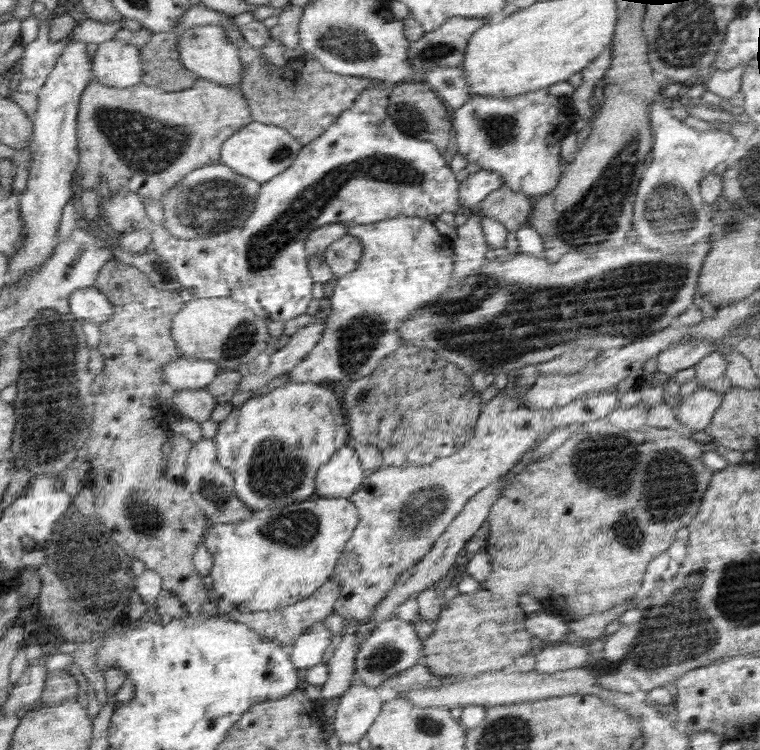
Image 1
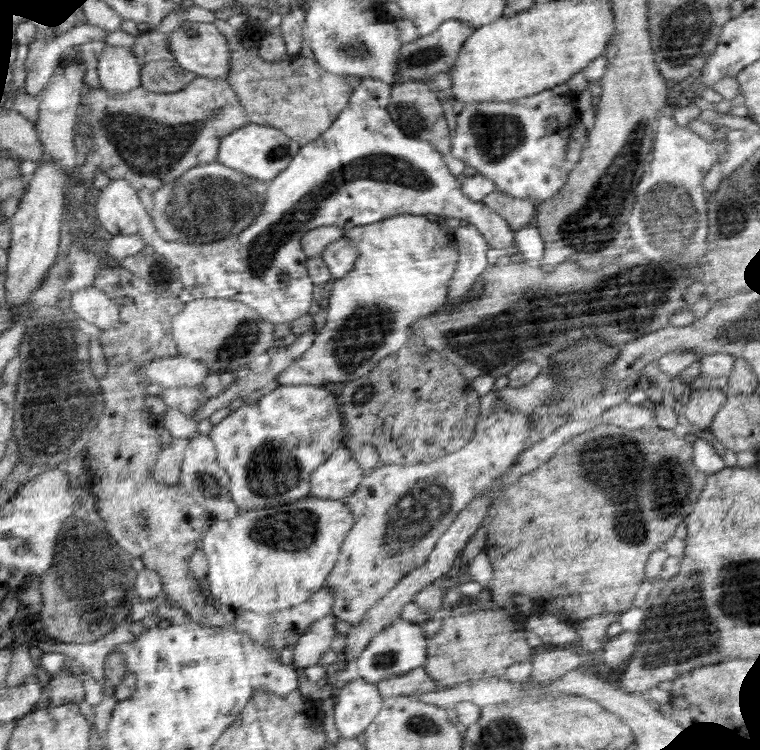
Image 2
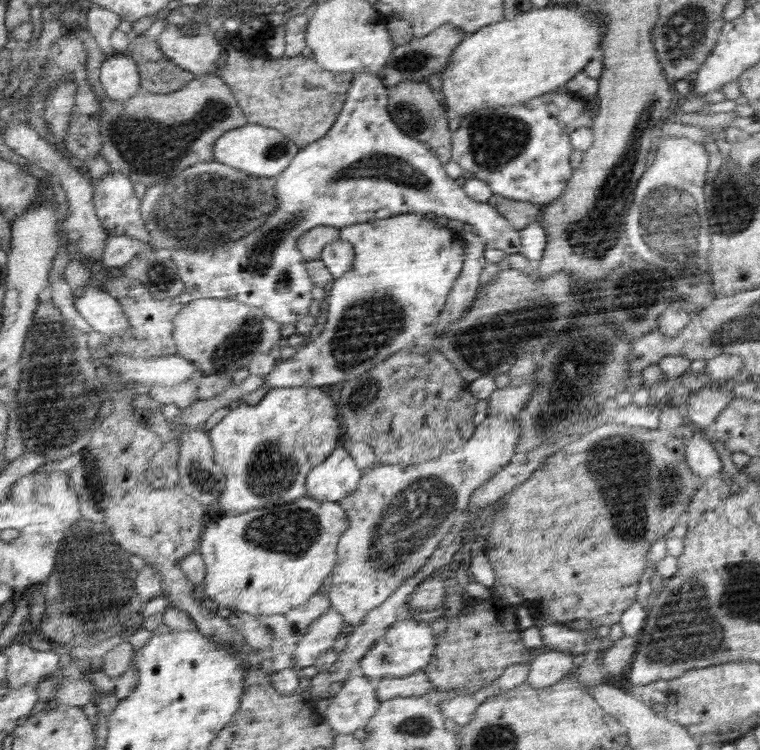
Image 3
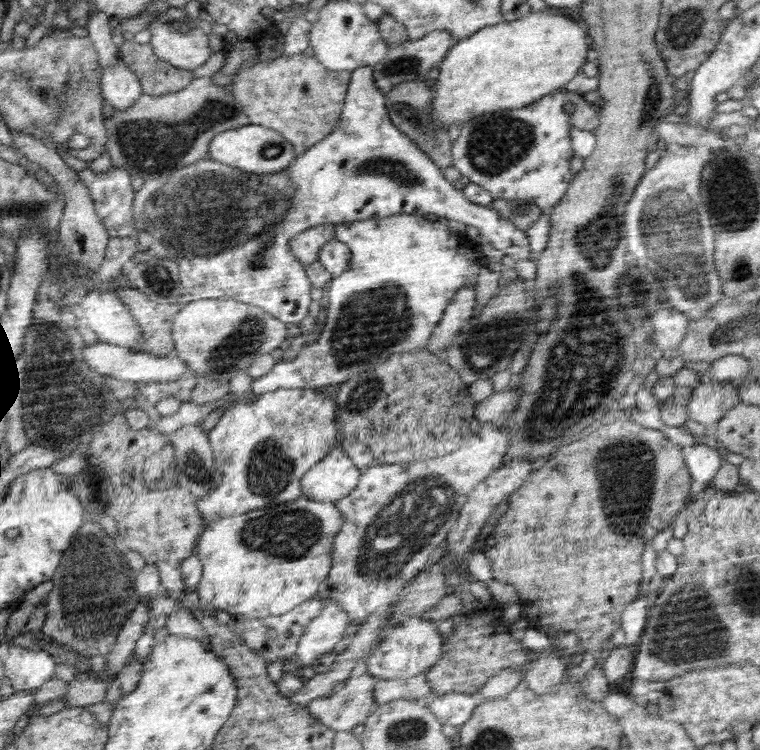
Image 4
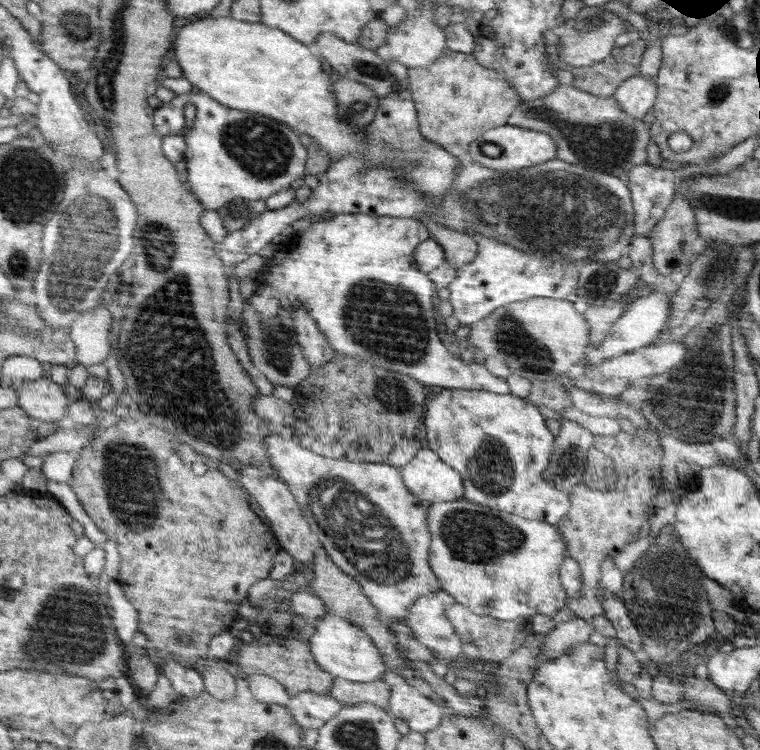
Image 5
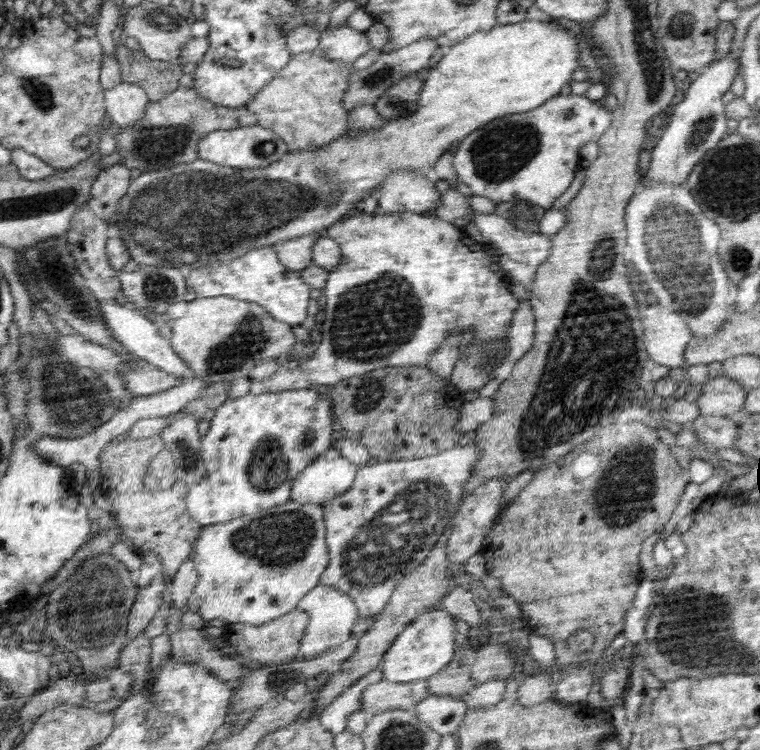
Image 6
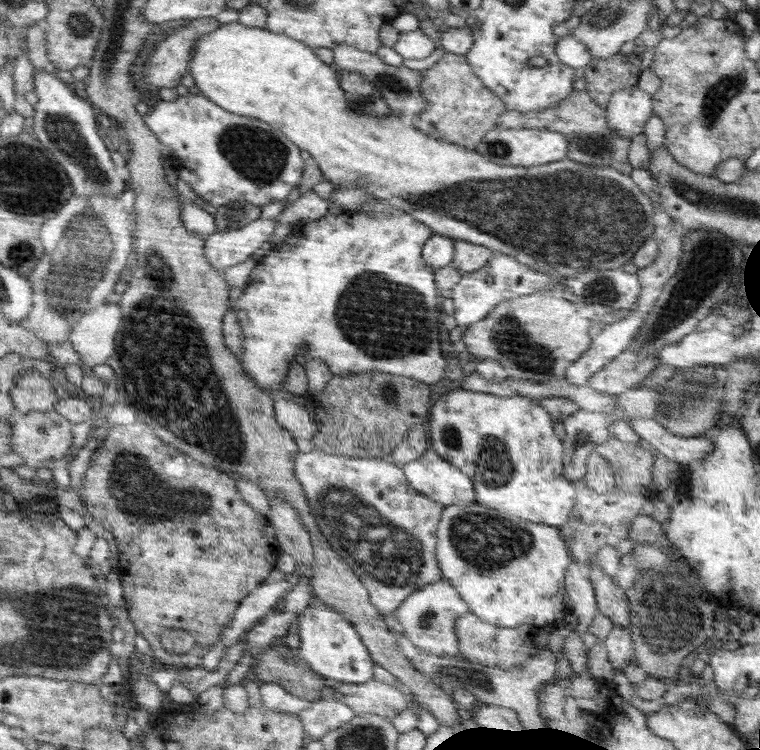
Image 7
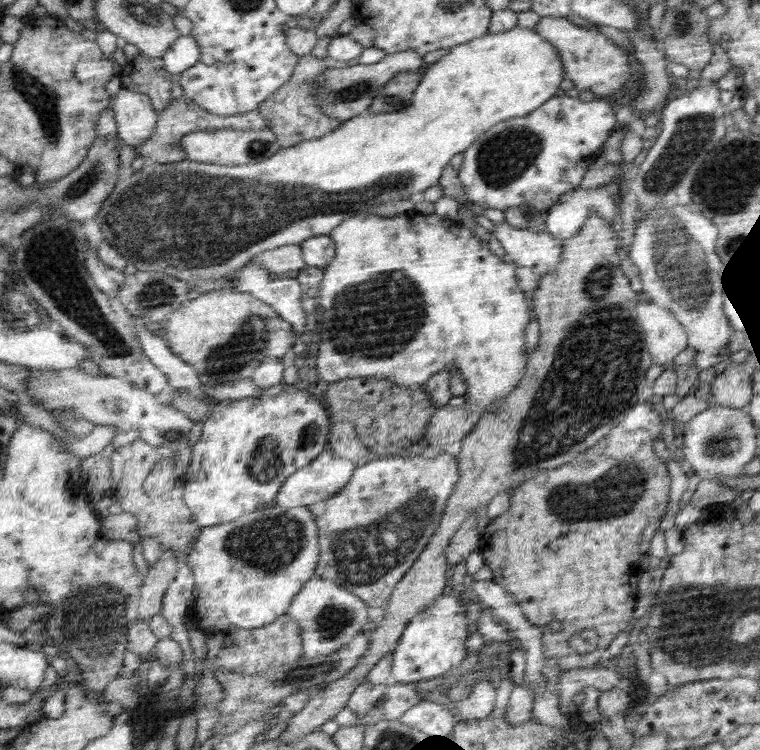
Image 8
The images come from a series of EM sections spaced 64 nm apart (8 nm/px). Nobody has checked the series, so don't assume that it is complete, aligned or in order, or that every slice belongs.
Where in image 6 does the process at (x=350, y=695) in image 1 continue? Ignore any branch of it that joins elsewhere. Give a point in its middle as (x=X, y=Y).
(x=334, y=720)

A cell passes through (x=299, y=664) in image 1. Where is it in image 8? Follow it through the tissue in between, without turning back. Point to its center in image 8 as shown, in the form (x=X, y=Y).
(x=330, y=617)

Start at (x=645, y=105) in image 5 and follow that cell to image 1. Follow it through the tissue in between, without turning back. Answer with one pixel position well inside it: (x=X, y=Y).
(x=118, y=64)

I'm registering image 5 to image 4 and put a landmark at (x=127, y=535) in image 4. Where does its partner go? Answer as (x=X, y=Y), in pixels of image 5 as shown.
(x=632, y=535)

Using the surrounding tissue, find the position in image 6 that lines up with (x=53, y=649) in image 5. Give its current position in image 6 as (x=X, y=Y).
(x=706, y=649)

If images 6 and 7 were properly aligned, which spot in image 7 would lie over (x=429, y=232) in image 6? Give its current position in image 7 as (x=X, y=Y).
(x=330, y=232)

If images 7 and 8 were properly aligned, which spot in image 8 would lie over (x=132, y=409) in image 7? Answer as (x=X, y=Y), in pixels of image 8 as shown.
(x=627, y=409)

